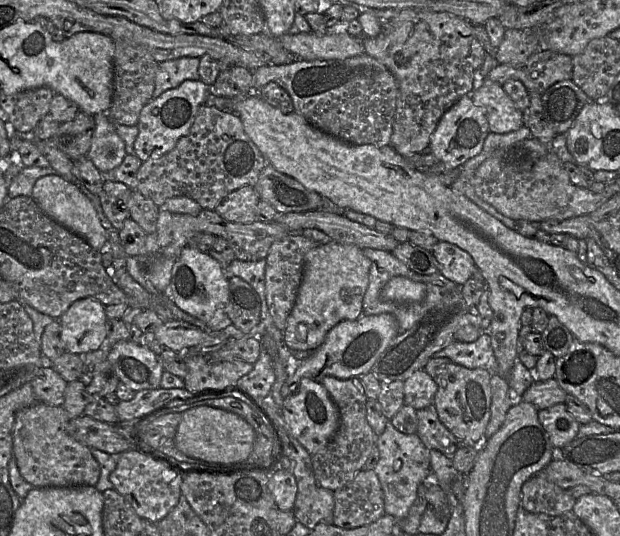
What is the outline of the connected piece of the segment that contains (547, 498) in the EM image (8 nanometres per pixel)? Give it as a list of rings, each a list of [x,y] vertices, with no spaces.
[[[540,472],[526,481],[521,491],[521,507],[530,513],[543,513],[550,517],[572,511],[577,498],[570,495],[568,489],[562,489],[549,481],[544,472]]]

